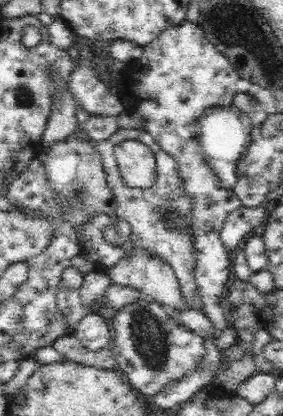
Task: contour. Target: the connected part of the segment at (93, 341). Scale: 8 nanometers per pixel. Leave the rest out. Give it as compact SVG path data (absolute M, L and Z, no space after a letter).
M96 310L85 313L74 333L89 350L97 351L112 345L111 328L107 324L107 318Z

